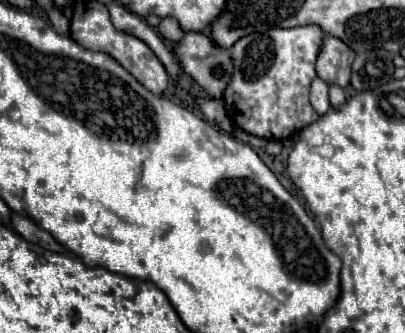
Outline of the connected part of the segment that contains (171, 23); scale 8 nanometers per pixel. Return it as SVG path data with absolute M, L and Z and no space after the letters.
M163 17L159 23L159 31L163 37L167 37L169 41L177 41L177 37L181 37L181 27L173 17Z

